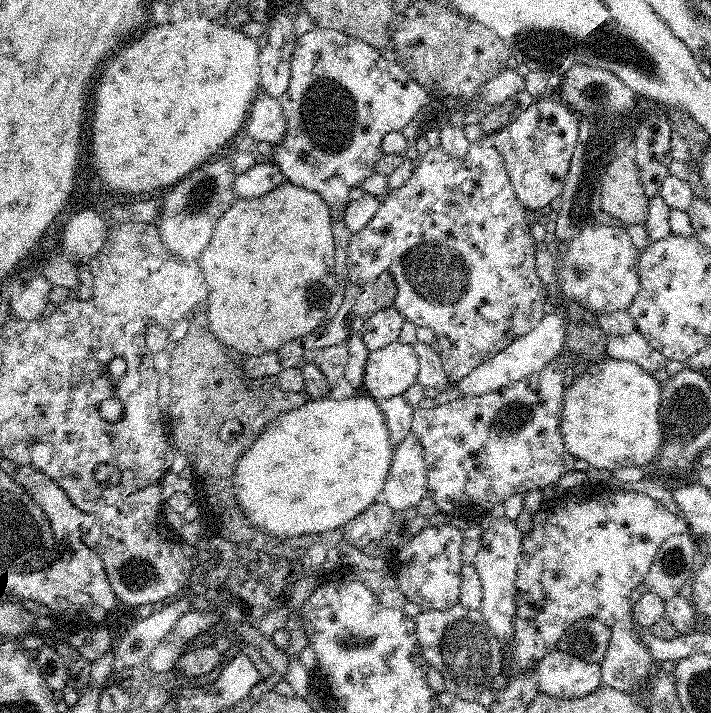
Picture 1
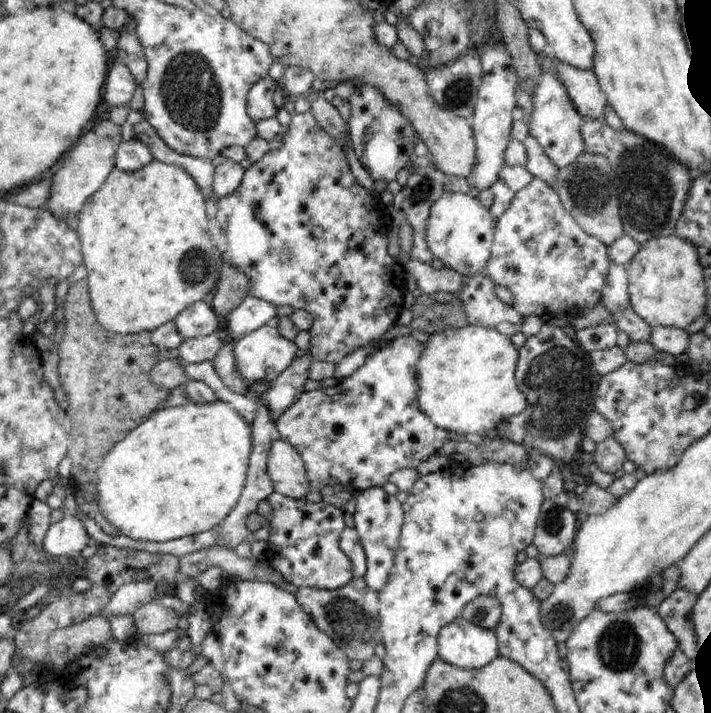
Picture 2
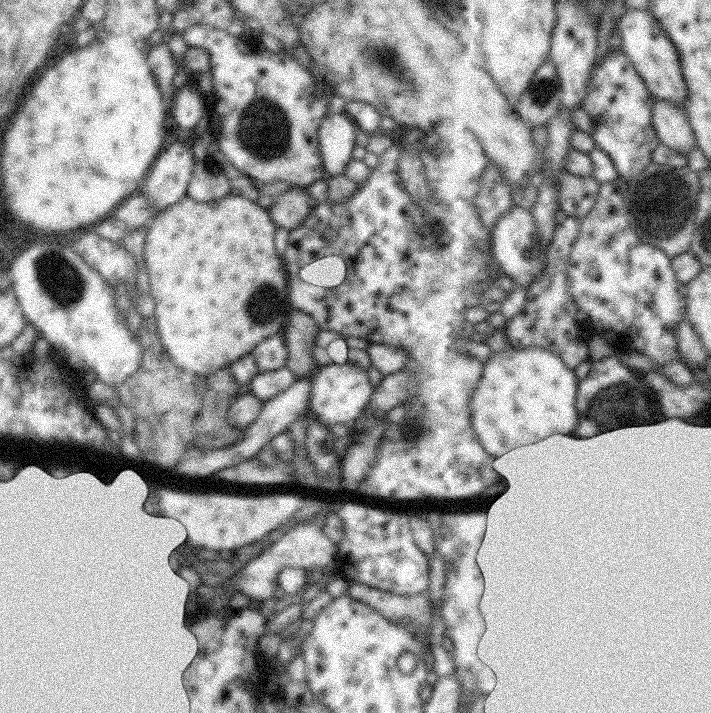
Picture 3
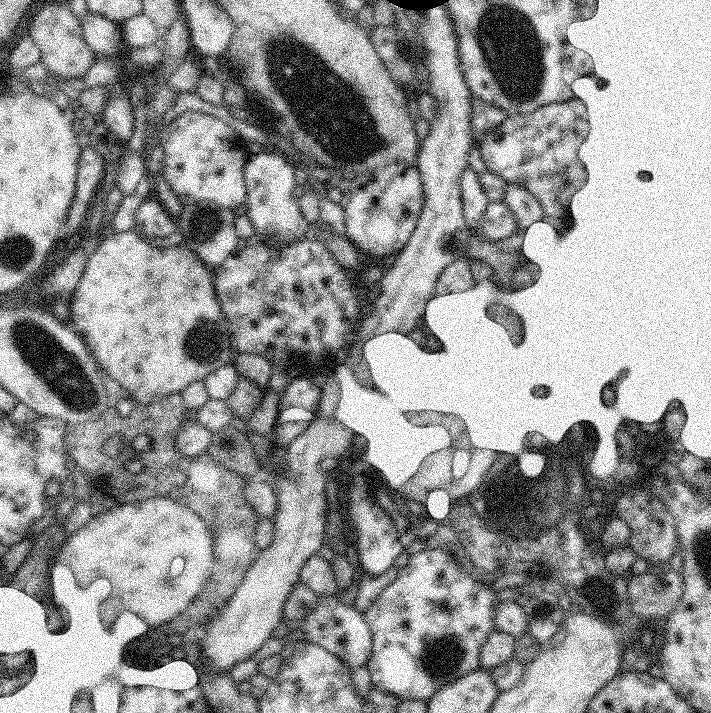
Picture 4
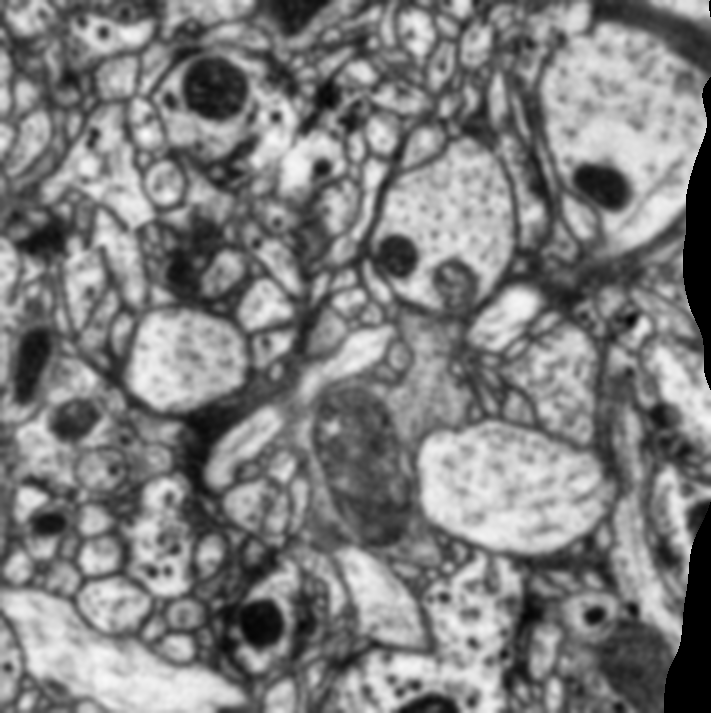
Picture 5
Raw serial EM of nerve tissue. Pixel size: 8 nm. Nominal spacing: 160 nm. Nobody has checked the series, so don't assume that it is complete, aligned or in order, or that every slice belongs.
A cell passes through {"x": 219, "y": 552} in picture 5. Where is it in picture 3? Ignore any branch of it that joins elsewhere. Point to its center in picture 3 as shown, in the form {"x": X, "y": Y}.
{"x": 377, "y": 549}

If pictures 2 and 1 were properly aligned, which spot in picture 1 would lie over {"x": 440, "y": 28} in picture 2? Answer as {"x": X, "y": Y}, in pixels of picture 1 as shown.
{"x": 604, "y": 58}

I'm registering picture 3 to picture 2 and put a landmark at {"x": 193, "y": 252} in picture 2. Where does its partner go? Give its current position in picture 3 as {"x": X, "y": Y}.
{"x": 265, "y": 287}

